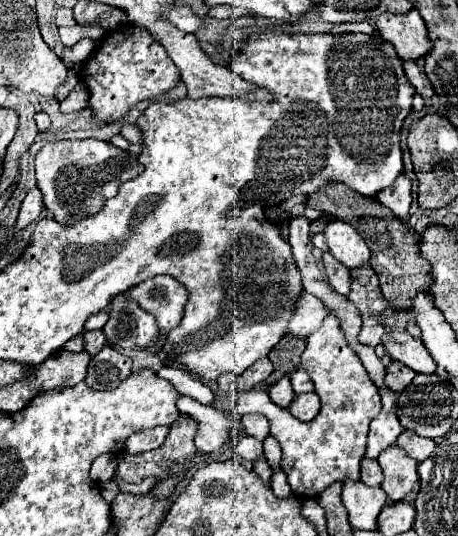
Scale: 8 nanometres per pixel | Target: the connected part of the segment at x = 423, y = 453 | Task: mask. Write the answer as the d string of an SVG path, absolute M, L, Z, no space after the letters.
M407 429L397 437L395 445L405 449L405 453L409 453L419 463L425 461L435 449L435 441L433 439L423 439L423 437L419 437L419 435L415 435L415 433L407 431Z

